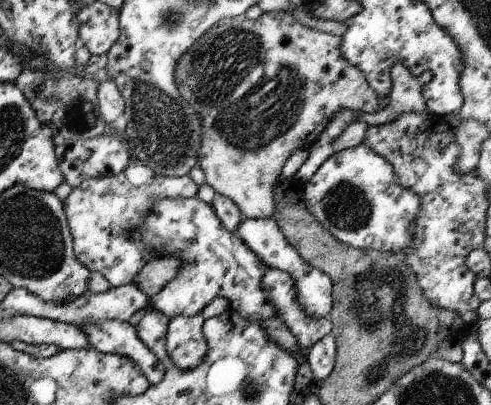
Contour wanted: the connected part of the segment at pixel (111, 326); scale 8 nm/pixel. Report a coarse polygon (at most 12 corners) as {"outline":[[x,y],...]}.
{"outline":[[122,319],[76,325],[90,347],[130,356],[151,385],[162,381],[163,362]]}

